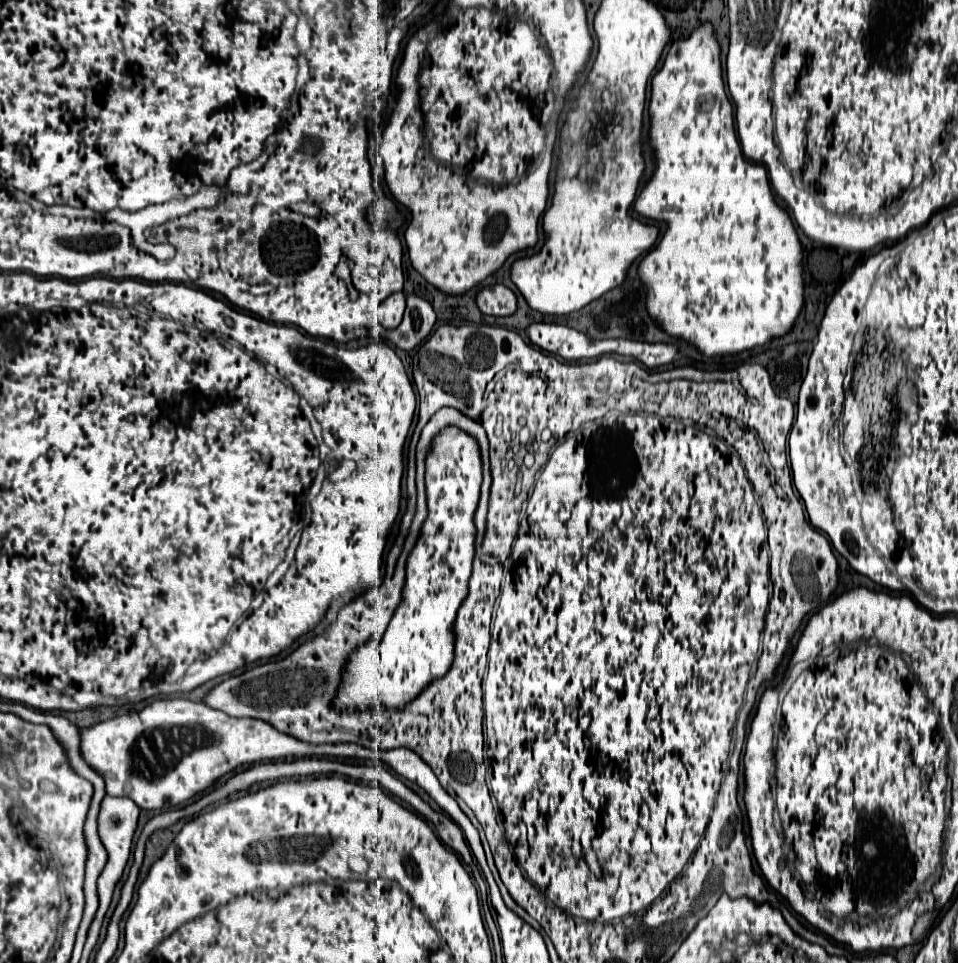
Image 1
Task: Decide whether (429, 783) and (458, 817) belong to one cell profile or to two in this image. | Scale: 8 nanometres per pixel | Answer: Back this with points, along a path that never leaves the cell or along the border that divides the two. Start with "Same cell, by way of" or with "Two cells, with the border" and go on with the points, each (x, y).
Same cell, by way of (443, 800)

